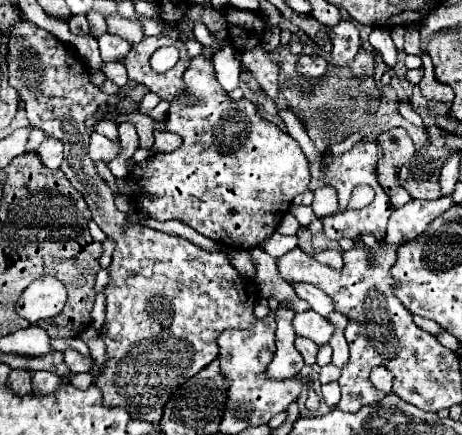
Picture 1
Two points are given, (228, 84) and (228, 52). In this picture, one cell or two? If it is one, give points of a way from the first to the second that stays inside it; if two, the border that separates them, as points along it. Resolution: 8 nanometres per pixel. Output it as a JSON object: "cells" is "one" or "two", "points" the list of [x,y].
{"cells":"one","points":[[226,68]]}

